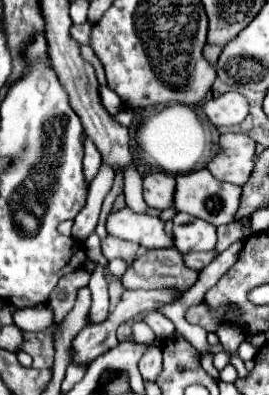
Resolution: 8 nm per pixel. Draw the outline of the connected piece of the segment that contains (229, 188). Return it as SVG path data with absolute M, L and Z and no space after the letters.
M200 169L200 171L192 171L186 175L178 175L176 177L178 185L176 185L176 197L174 197L174 209L176 211L184 211L190 213L198 219L204 219L212 225L228 225L234 221L234 215L240 207L240 193L242 187L236 187L232 183L222 183L218 179L212 177L212 173L208 169Z

